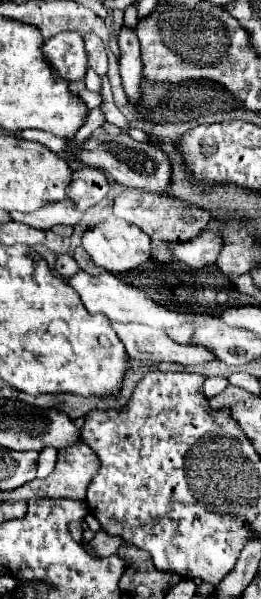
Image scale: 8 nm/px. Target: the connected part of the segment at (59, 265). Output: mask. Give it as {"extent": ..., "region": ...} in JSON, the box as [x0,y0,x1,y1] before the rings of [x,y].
{"extent":[54,254,80,280],"region":[[[56,254],[56,266],[54,266],[54,270],[66,280],[66,278],[74,276],[80,268],[78,268],[78,264],[76,264],[76,260],[72,256],[68,256],[68,254]]]}

